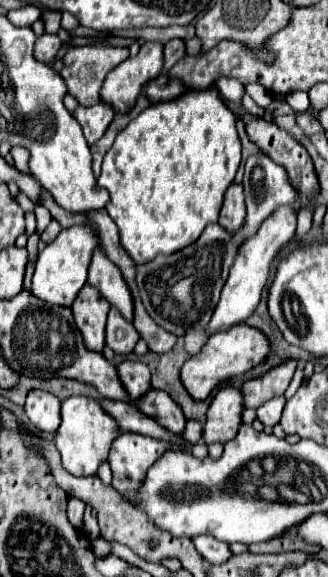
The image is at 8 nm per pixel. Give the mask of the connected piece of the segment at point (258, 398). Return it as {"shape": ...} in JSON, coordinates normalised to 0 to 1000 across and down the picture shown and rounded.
{"shape":[[[881,622],[863,633],[814,643],[802,653],[747,660],[735,671],[747,709],[784,709],[832,688],[857,688],[881,671],[881,660],[905,640],[905,626]]]}

